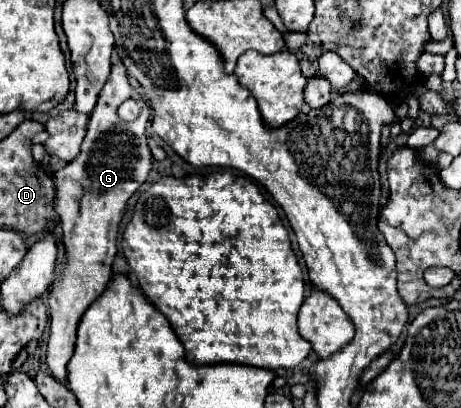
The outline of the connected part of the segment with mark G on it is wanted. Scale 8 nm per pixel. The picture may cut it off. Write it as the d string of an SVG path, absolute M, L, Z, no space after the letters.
M116 61L90 115L80 155L74 161L70 161L64 169L54 173L56 211L62 219L62 243L66 247L68 267L64 271L62 281L56 281L50 289L50 335L46 365L50 369L50 375L62 385L66 385L66 367L74 353L78 321L90 307L90 303L100 295L100 291L104 291L110 279L112 261L116 255L118 227L126 209L126 201L146 181L154 161L148 149L146 123L150 117L150 109L146 101L138 101L138 119L122 121L118 117L118 107L126 99L132 99L132 95L134 89L126 79L126 69L122 61Z

